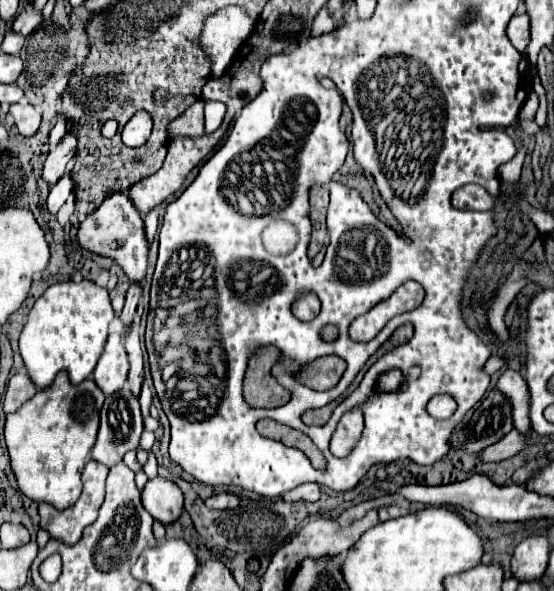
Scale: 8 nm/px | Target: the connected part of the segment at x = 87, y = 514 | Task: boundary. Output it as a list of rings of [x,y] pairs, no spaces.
[[[89,460],[87,466],[85,466],[85,470],[83,470],[83,492],[81,492],[79,500],[77,500],[71,508],[57,510],[57,508],[53,508],[51,504],[43,504],[43,502],[39,504],[41,528],[47,530],[47,532],[51,534],[51,538],[59,538],[59,540],[63,540],[65,544],[75,544],[75,542],[79,542],[79,538],[81,538],[81,534],[83,534],[83,528],[95,522],[97,510],[99,510],[99,506],[103,504],[107,472],[109,472],[107,466],[103,466],[101,462],[95,462],[95,460]]]

